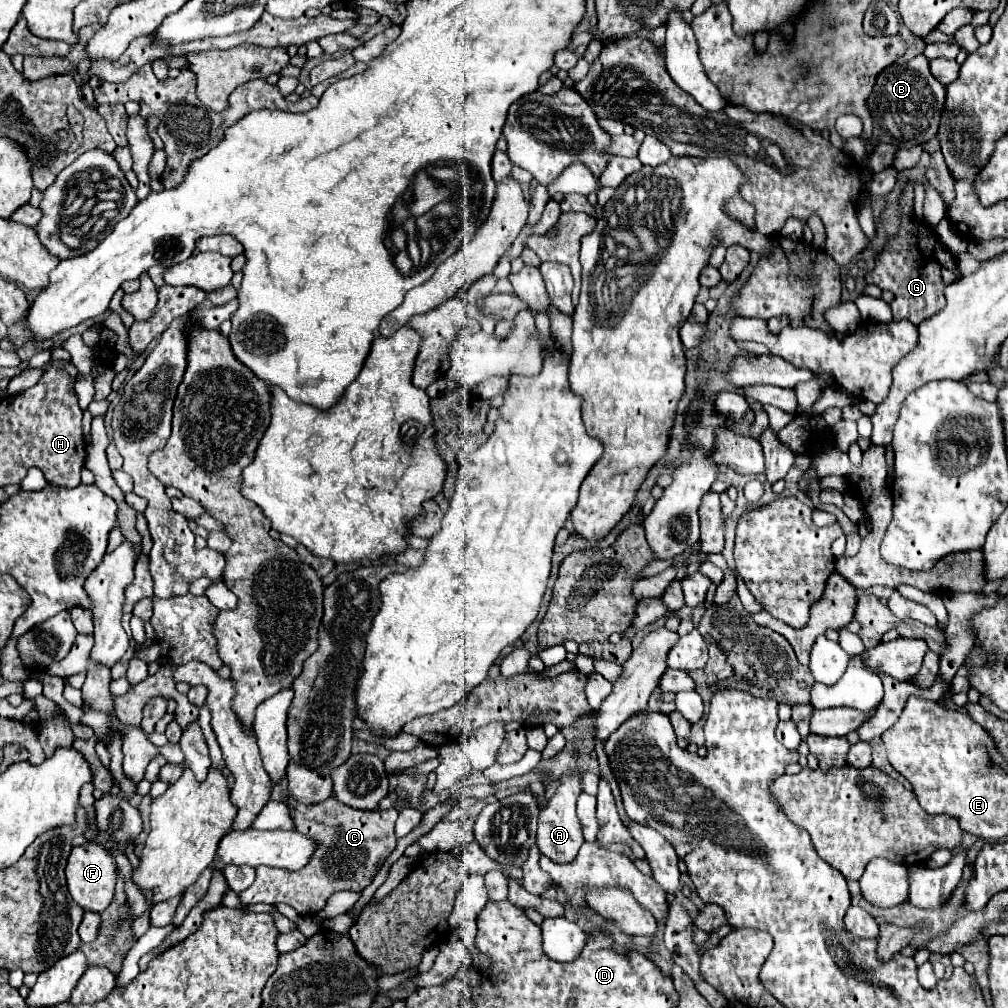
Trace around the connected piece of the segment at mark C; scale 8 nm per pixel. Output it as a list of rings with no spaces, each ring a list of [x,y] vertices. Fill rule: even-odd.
[[[334,794],[318,804],[304,804],[294,798],[288,798],[286,806],[296,824],[296,830],[308,838],[314,838],[316,850],[310,862],[296,872],[286,868],[258,866],[254,884],[244,892],[240,892],[242,904],[264,902],[274,906],[284,902],[290,904],[300,914],[314,916],[326,906],[332,894],[340,890],[362,892],[372,882],[384,860],[396,848],[396,836],[394,836],[394,822],[398,818],[396,808],[384,812],[358,810],[338,802]]]

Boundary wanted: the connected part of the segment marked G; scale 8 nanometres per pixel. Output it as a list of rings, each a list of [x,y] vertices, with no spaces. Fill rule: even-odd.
[[[912,186],[906,188],[902,196],[902,208],[904,208],[904,218],[902,218],[902,228],[900,234],[888,242],[884,248],[882,256],[876,262],[876,268],[872,272],[866,272],[866,282],[876,284],[882,290],[892,290],[894,292],[894,302],[890,304],[894,320],[910,320],[914,326],[920,322],[932,318],[942,310],[946,304],[944,300],[944,284],[950,284],[960,278],[960,270],[956,266],[954,254],[942,246],[938,240],[936,232],[928,224],[920,224],[912,212],[912,198],[914,190]],[[946,276],[946,280],[942,278]]]

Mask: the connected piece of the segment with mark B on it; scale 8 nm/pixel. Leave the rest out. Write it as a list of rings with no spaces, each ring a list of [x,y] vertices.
[[[916,56],[904,64],[894,62],[884,68],[876,78],[872,94],[866,98],[866,106],[870,108],[874,122],[870,144],[894,144],[898,148],[912,148],[938,136],[938,126],[944,112],[942,102],[946,102],[946,86],[942,86],[944,84],[932,76],[930,64],[924,56]]]

